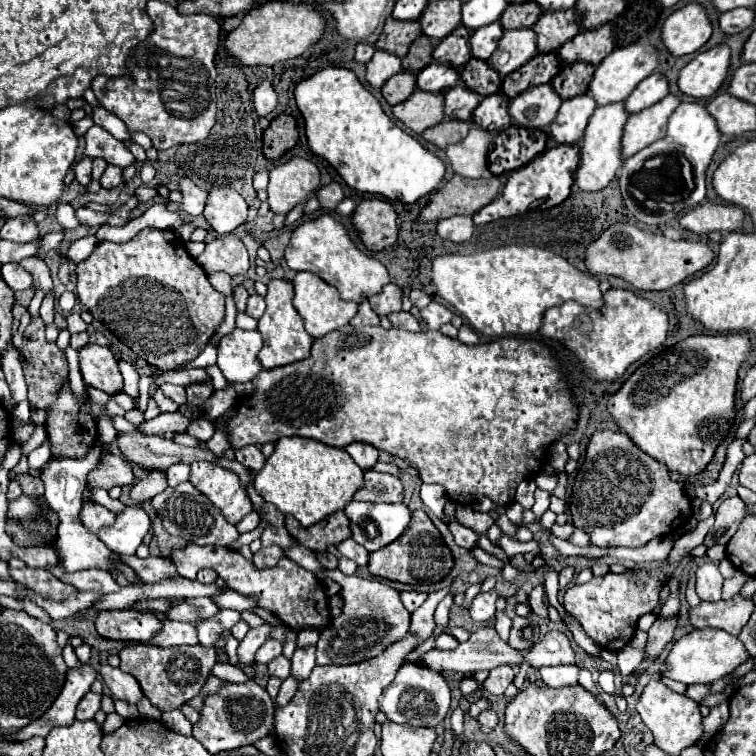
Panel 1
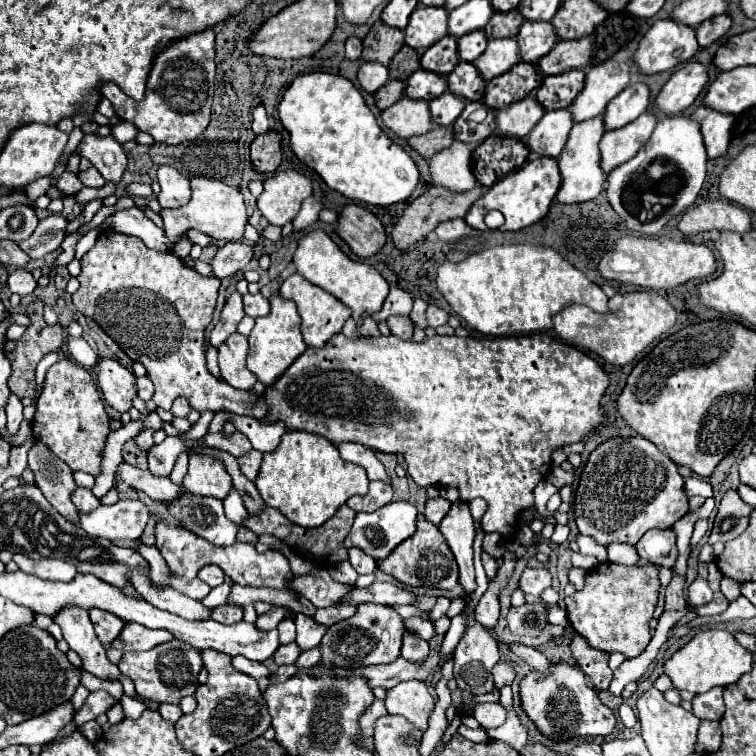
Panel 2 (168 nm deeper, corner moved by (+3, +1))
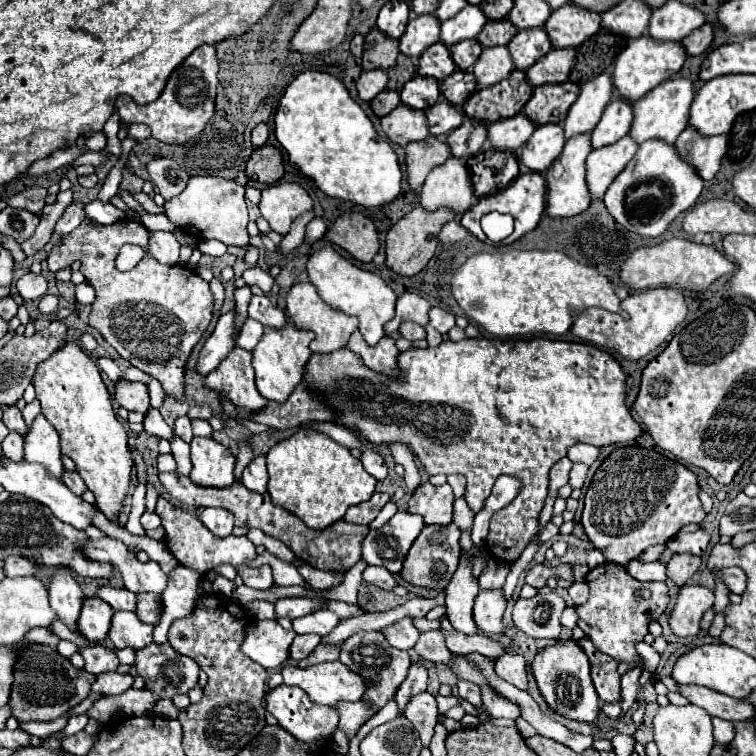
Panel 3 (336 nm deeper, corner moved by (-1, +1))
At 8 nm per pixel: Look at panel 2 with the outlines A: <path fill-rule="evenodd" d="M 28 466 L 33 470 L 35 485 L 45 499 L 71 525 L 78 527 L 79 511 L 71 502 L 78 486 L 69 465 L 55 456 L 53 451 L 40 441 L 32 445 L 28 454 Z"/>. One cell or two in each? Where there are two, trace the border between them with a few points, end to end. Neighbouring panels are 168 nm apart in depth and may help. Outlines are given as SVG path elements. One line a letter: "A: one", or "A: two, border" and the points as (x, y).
A: one

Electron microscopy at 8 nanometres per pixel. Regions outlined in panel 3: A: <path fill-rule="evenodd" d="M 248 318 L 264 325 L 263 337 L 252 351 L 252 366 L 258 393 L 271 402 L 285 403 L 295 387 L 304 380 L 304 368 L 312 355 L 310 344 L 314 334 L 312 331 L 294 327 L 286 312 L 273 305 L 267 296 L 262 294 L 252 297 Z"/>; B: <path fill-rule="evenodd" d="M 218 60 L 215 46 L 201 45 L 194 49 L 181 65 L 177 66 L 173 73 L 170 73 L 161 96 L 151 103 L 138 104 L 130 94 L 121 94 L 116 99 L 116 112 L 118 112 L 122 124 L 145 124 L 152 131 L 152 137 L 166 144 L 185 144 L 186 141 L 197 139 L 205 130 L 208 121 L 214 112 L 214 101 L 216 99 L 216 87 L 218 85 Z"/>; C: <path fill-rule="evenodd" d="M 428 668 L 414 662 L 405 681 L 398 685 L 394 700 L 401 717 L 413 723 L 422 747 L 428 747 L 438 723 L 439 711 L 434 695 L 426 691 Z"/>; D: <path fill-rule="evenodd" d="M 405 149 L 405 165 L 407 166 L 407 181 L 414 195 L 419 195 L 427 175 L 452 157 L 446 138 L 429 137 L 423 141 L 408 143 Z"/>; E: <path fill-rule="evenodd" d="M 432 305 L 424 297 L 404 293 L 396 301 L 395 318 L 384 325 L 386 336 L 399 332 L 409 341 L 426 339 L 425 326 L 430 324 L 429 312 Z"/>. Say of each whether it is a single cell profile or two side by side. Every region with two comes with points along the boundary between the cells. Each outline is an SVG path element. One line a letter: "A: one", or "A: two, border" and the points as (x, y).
A: two, border (288, 320), (280, 328), (268, 326), (264, 328)
B: one
C: two, border (425, 691), (415, 693), (408, 700), (404, 707), (404, 716)
D: one
E: two, border (424, 326), (411, 321), (405, 321), (398, 327), (398, 330)

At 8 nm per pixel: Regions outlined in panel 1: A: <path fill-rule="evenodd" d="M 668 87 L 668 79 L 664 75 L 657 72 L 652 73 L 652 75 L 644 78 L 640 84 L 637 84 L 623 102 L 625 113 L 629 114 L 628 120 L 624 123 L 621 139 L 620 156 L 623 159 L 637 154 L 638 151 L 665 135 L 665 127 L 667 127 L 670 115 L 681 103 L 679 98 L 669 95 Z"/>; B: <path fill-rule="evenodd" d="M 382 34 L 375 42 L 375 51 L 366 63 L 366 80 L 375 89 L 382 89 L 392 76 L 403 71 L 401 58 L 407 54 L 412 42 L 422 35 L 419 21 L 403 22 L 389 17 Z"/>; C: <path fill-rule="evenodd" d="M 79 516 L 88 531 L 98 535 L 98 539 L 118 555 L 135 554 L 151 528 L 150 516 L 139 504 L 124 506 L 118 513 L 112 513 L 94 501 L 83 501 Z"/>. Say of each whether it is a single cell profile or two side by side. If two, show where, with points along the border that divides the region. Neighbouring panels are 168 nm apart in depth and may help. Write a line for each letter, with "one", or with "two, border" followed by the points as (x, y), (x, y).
A: two, border (669, 95), (649, 105), (629, 115)
B: two, border (375, 49), (384, 49), (394, 53), (400, 59)
C: two, border (115, 513), (112, 522), (104, 526), (97, 534)

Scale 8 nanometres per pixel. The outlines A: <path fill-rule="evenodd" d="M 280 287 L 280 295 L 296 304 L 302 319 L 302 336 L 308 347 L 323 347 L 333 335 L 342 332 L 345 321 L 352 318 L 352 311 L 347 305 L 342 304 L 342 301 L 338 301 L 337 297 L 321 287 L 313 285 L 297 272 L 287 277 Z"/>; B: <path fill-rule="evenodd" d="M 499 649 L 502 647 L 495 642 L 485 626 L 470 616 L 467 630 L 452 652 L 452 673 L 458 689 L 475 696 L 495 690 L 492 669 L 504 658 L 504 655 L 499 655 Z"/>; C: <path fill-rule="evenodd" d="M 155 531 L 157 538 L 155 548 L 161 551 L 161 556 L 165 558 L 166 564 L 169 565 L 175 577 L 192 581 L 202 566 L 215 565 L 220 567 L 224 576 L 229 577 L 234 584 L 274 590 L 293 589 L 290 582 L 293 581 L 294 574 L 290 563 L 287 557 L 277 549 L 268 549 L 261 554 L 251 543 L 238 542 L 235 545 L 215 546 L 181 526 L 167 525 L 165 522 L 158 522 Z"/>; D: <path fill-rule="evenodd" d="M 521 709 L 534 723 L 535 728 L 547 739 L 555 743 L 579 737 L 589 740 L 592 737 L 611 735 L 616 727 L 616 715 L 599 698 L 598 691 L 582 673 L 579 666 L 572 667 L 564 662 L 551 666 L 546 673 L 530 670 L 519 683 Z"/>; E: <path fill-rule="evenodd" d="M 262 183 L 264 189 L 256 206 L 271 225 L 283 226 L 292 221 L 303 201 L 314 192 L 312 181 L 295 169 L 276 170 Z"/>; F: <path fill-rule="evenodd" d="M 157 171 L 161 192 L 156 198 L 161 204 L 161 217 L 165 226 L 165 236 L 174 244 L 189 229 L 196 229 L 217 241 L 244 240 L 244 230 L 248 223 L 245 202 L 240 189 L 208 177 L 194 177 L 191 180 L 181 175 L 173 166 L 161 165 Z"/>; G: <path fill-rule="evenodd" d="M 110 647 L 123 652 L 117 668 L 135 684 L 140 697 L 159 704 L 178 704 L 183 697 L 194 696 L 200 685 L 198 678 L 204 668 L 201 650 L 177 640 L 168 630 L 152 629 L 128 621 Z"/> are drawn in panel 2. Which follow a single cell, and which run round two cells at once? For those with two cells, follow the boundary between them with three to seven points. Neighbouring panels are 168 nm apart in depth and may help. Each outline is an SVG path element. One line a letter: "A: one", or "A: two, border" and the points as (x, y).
A: one
B: one
C: one
D: one
E: one
F: two, border (190, 180), (189, 199), (183, 205), (178, 205), (175, 208), (162, 209)
G: two, border (174, 638), (156, 644), (149, 650), (131, 650), (123, 653)

